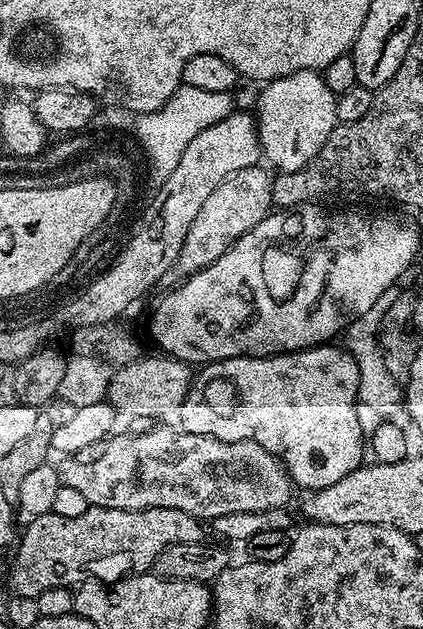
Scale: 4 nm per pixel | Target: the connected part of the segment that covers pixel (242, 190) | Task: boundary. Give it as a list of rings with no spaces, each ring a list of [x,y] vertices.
[[[257,163],[242,171],[234,171],[222,179],[218,187],[214,187],[206,203],[202,203],[194,223],[190,223],[190,231],[186,231],[186,240],[174,266],[177,278],[186,278],[191,273],[210,267],[214,259],[222,259],[222,255],[226,255],[226,251],[232,249],[232,244],[246,235],[246,231],[273,212],[272,179],[273,174],[263,164]]]

